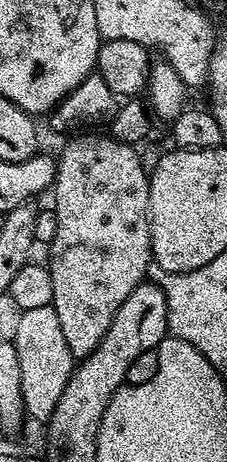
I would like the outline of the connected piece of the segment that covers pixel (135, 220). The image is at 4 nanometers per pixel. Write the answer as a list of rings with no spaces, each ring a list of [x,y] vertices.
[[[105,135],[105,137],[76,137],[61,151],[60,157],[55,158],[56,180],[54,182],[54,194],[56,193],[56,202],[54,202],[54,208],[58,219],[58,231],[54,231],[54,239],[50,242],[49,248],[52,250],[48,253],[46,264],[50,271],[50,283],[54,283],[52,306],[54,311],[58,311],[58,324],[62,327],[62,336],[66,338],[66,347],[70,347],[72,356],[76,359],[88,357],[90,351],[94,351],[94,347],[98,347],[98,343],[102,339],[102,335],[106,335],[118,307],[122,307],[122,303],[126,303],[126,295],[130,295],[130,291],[134,291],[134,287],[138,287],[145,281],[149,276],[150,266],[153,264],[152,228],[148,222],[148,200],[150,199],[148,183],[150,173],[146,165],[144,169],[144,165],[140,162],[140,157],[136,152],[138,152],[137,146],[117,141],[111,135]]]

